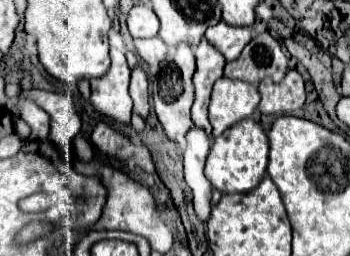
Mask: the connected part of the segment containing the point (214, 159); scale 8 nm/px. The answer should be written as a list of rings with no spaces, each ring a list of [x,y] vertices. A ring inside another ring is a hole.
[[[244,119],[212,141],[204,175],[220,193],[248,193],[258,187],[266,175],[268,149],[268,137],[264,135],[262,127],[254,119]]]

